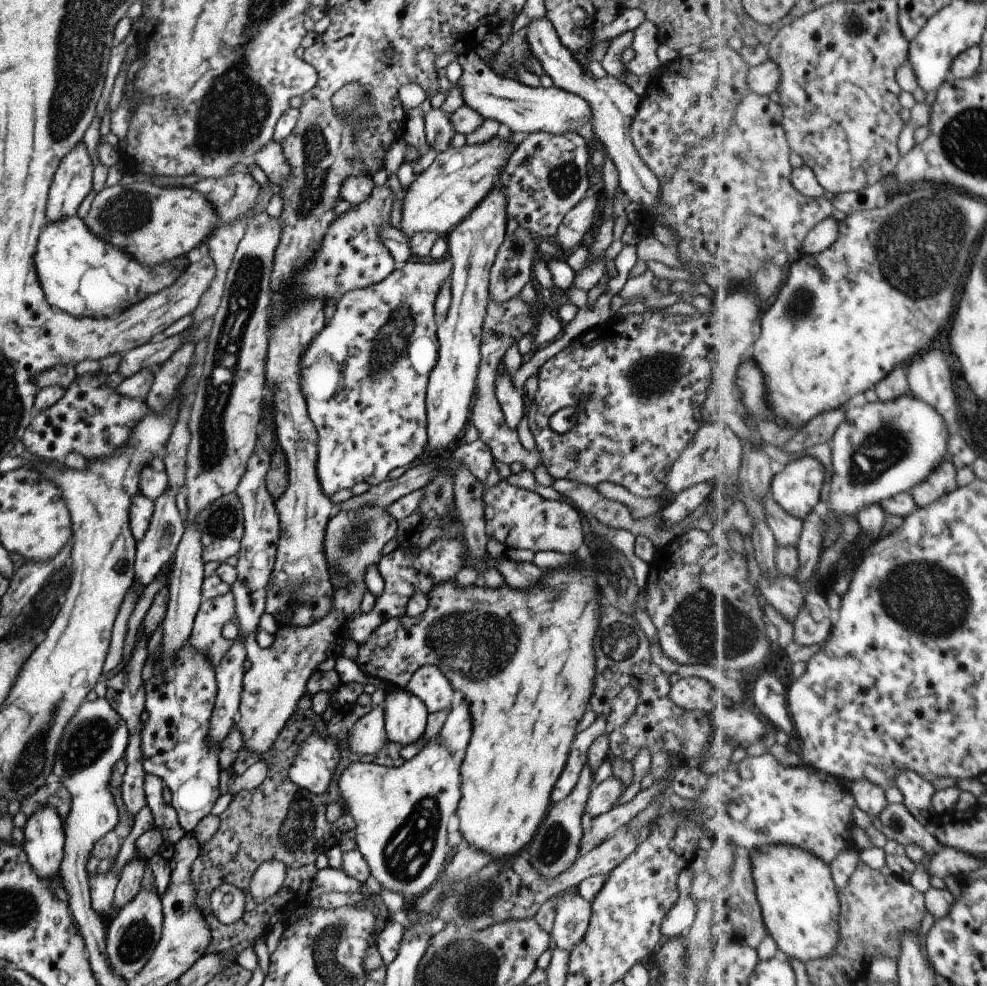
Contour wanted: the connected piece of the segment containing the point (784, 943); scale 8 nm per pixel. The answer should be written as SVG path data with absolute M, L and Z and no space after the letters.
M785 844L761 846L748 855L767 931L784 957L807 963L834 956L842 939L839 932L842 903L831 864L803 848Z

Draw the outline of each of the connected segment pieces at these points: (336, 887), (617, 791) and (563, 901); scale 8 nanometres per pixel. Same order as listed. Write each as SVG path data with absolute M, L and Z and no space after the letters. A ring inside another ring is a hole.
M325 867L315 872L308 891L309 900L327 892L359 892L361 883L343 874L341 869Z
M609 776L599 784L591 786L585 810L581 814L581 823L585 826L593 817L611 810L624 789L625 786L621 786L615 776Z
M571 886L549 898L554 905L553 926L549 930L552 946L569 953L585 934L590 915L590 903L575 890Z

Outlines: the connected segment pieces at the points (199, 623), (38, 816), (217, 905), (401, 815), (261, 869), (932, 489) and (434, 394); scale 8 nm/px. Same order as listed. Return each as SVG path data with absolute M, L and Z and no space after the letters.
M231 591L223 596L202 600L195 613L187 644L207 656L209 664L215 668L223 654L229 650L231 642L219 637L221 626L231 621L234 614L234 600Z
M43 804L26 818L22 832L21 846L31 870L41 880L58 878L65 835L62 820L57 816L55 808Z
M227 883L214 888L209 900L211 912L221 924L239 920L245 910L245 896L238 888Z
M435 739L427 742L413 758L403 761L401 766L386 767L354 762L340 772L337 780L340 802L355 824L352 829L355 835L355 849L367 862L369 872L380 888L399 892L407 904L433 886L435 878L442 872L445 855L449 850L445 826L449 816L456 812L460 796L460 765L453 762L453 757Z
M265 860L255 869L250 878L248 889L255 904L261 904L273 896L284 883L286 875L285 864L279 860Z
M949 459L943 462L939 466L939 470L935 470L925 482L915 486L911 493L919 508L925 508L925 506L937 502L939 498L943 498L945 494L957 490L959 488L957 475L958 468Z
M498 178L493 188L489 190L489 194L457 226L454 226L447 233L447 236L444 236L447 243L447 255L452 262L451 274L449 274L448 278L450 282L450 303L445 320L436 325L438 355L426 384L424 407L426 410L426 436L429 449L443 448L451 446L454 442L459 442L464 432L463 428L469 423L470 406L475 392L476 374L480 360L480 332L483 318L487 314L487 305L489 304L487 278L489 269L495 260L497 249L505 238L505 196L503 196L503 188L499 188L497 183Z

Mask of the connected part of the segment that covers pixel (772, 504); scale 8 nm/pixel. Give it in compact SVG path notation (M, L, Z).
M771 494L765 498L765 510L767 510L767 522L775 533L775 538L781 546L798 546L803 521L787 510L781 508L781 504L773 499Z

